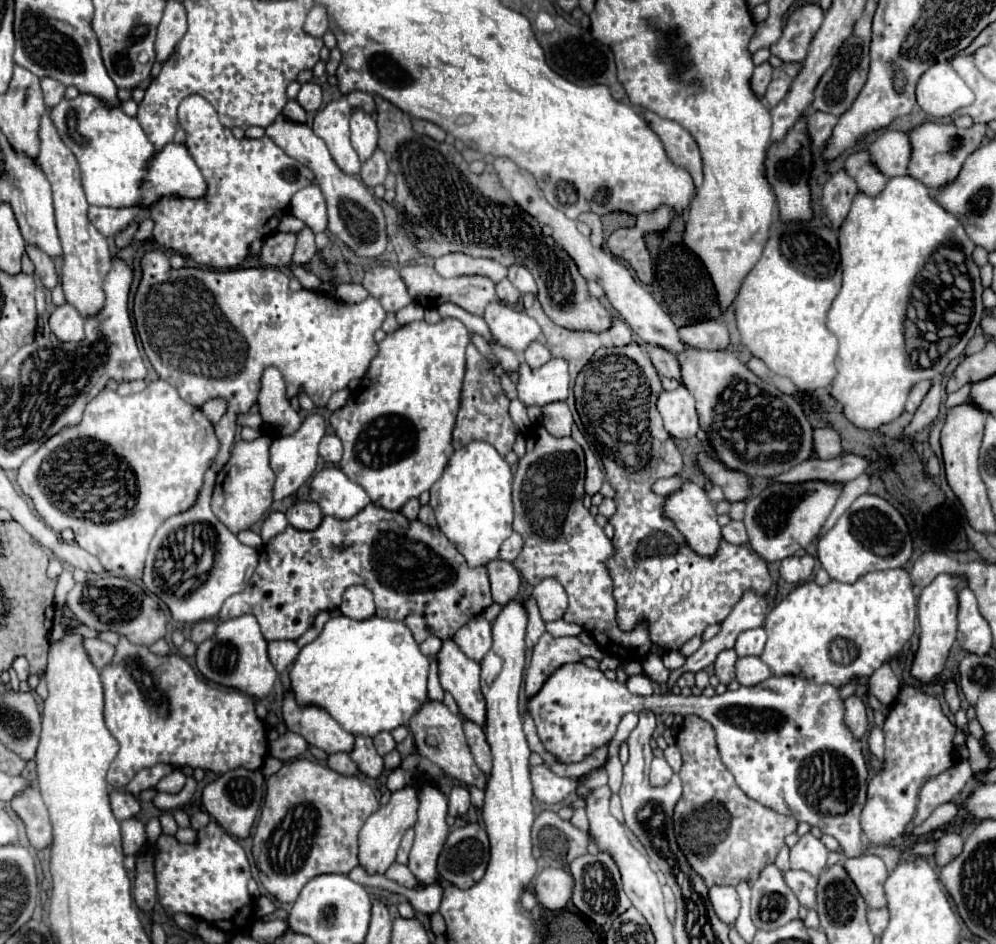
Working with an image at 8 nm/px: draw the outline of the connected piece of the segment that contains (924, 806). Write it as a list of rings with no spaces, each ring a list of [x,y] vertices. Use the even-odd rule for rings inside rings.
[[[957,760],[951,768],[947,768],[943,774],[927,780],[919,792],[919,806],[917,806],[917,816],[915,816],[915,826],[925,822],[931,812],[945,804],[953,802],[955,798],[961,796],[961,790],[965,784],[971,780],[973,770],[967,760]]]

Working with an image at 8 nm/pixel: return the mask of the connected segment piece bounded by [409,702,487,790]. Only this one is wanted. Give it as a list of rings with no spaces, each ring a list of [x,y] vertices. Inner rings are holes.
[[[425,702],[423,708],[411,718],[409,730],[415,736],[415,746],[417,746],[417,752],[421,756],[435,762],[449,776],[453,776],[453,778],[457,778],[469,786],[477,786],[477,788],[485,790],[487,776],[475,764],[473,754],[465,742],[463,720],[457,714],[451,714],[443,702]]]

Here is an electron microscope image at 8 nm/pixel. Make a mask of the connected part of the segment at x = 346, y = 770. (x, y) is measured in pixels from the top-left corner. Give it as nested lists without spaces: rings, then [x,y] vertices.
[[[339,752],[339,754],[331,754],[327,760],[329,768],[339,772],[339,774],[355,774],[359,776],[359,766],[355,766],[355,762],[349,758],[347,752]]]

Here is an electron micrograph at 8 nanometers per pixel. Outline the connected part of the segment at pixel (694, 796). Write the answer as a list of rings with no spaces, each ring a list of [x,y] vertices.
[[[685,716],[683,728],[677,734],[677,746],[683,754],[683,768],[679,772],[683,782],[683,796],[681,804],[675,806],[675,834],[681,850],[685,852],[689,864],[695,872],[699,872],[705,880],[705,884],[711,888],[713,884],[737,884],[741,880],[753,880],[759,876],[763,866],[775,862],[779,850],[785,846],[785,836],[795,832],[797,820],[791,816],[783,816],[771,808],[765,808],[763,804],[751,800],[741,788],[737,788],[733,776],[723,766],[717,744],[715,744],[715,732],[713,726],[699,716]]]

